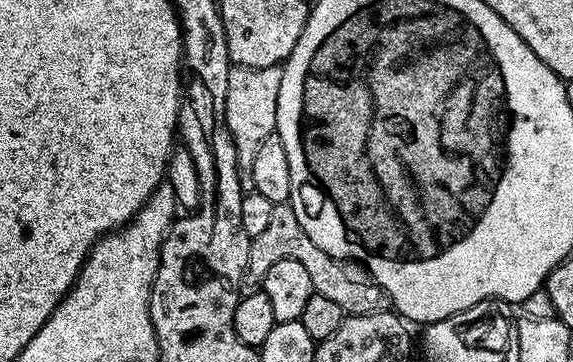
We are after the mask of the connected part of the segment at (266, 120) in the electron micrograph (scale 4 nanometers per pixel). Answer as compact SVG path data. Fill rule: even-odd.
M231 67L227 76L227 100L224 117L235 142L241 169L250 170L255 151L276 129L278 89L282 82L281 67Z

